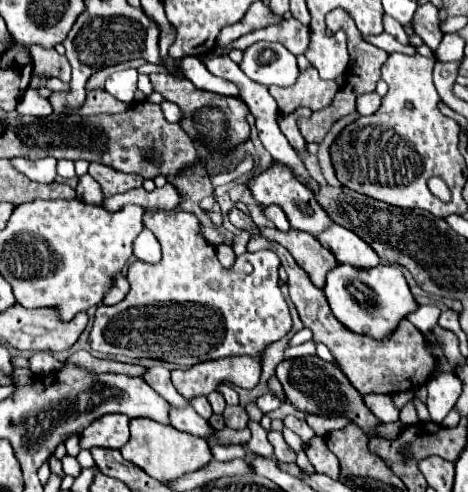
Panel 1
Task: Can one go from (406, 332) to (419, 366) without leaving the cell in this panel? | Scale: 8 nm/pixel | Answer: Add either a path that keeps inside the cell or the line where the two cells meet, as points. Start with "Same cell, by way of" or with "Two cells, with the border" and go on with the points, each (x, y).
Same cell, by way of (409, 352)

